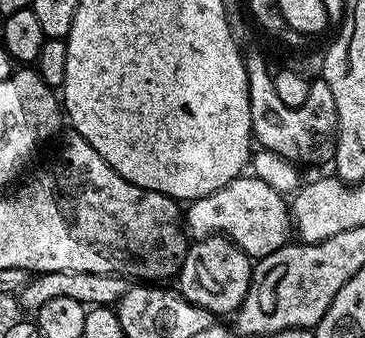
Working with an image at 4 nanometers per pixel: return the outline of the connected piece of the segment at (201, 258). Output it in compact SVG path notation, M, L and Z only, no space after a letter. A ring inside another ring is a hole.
M218 235L194 240L185 250L185 258L181 264L179 274L179 282L181 281L179 291L188 301L203 307L209 313L214 315L220 315L220 313L236 314L237 308L241 306L243 299L247 295L247 287L253 281L253 266L254 262L251 258L234 241L230 241L228 237Z

